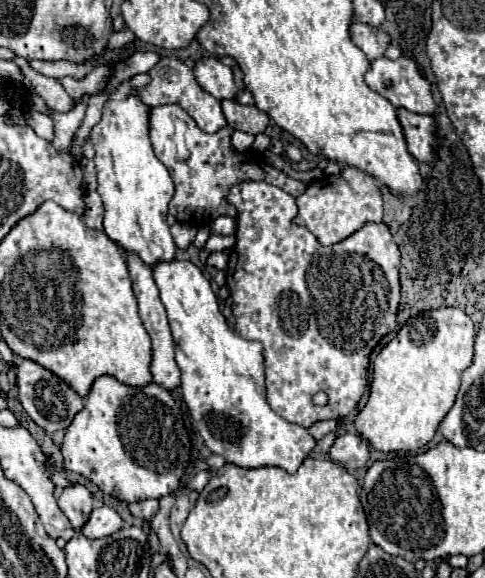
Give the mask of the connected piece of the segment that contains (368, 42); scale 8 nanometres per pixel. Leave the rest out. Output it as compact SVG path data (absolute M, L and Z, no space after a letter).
M352 20L350 24L350 38L352 42L366 54L368 60L376 60L384 56L384 50L390 44L390 36L374 26L366 26L358 20Z

